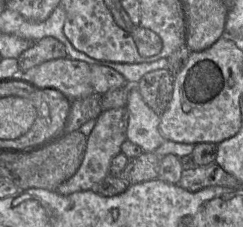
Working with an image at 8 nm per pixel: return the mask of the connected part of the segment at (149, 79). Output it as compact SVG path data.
M165 68L146 73L136 84L144 102L159 116L170 103L174 79L175 75Z

